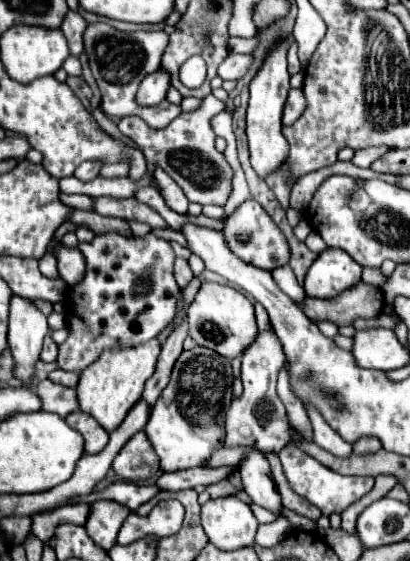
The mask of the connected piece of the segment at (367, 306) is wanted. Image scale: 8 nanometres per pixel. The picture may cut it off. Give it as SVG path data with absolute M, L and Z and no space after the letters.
M362 281L332 299L304 297L302 301L302 311L310 321L332 321L336 325L352 325L358 317L374 319L380 315L382 307L384 297L380 289Z

